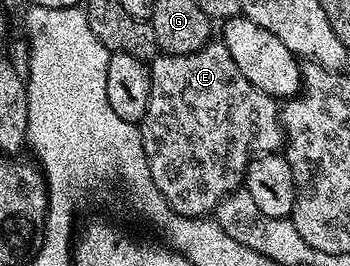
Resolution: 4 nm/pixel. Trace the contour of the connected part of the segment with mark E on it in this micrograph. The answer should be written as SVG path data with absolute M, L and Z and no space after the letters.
M211 40L206 43L204 48L200 48L191 54L159 53L158 57L149 63L149 68L152 88L148 100L148 112L141 120L140 129L152 180L171 210L176 213L189 218L204 218L213 215L217 211L218 205L222 203L223 198L227 194L233 194L235 190L243 185L246 169L249 168L252 159L260 157L261 154L272 154L283 149L284 131L279 103L271 98L269 94L260 92L260 88L256 88L256 84L252 84L252 80L248 80L248 76L244 76L244 72L240 72L240 68L236 68L236 60L232 60L232 52L228 52L228 48L221 40Z

